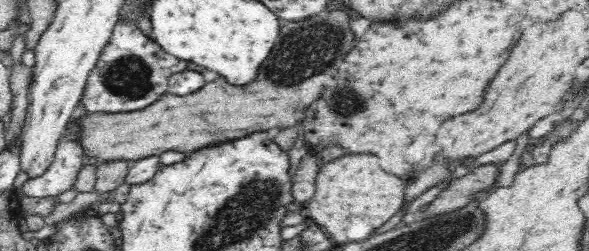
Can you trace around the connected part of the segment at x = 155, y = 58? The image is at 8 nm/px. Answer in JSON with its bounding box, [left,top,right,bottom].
[80,20,193,114]

